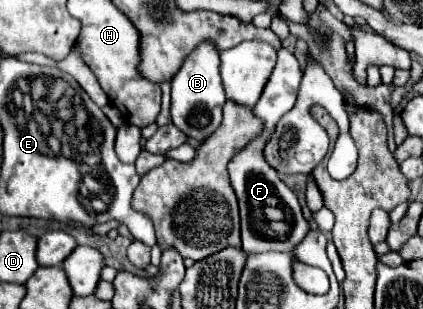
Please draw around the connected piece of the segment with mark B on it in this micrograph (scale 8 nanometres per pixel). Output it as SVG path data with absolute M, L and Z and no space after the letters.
M202 41L182 63L172 79L172 123L190 139L210 137L222 121L226 93L220 81L220 51L214 41Z

